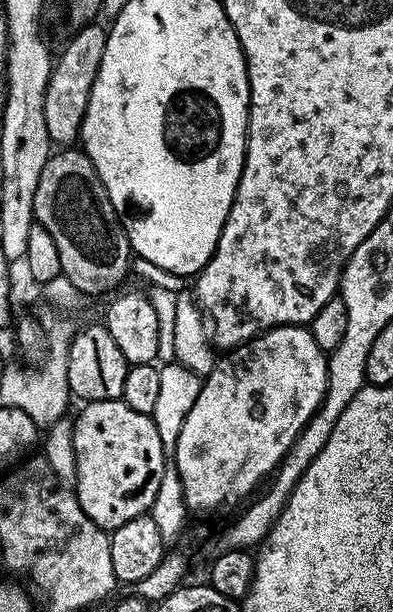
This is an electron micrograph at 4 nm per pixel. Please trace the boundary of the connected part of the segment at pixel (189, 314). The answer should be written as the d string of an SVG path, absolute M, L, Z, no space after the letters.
M155 286L152 288L152 290L149 290L148 291L148 298L149 298L149 301L151 302L152 306L155 308L155 312L156 312L156 318L157 318L157 321L159 322L159 350L157 351L157 360L160 362L160 363L163 363L163 362L169 362L171 361L174 356L176 356L176 358L186 367L186 368L181 368L179 365L177 364L167 364L165 365L163 363L163 365L160 367L160 378L159 378L159 391L158 391L158 399L157 401L155 402L155 410L153 411L153 414L152 414L152 418L153 418L153 421L155 422L155 426L156 426L156 430L159 432L159 438L160 438L160 441L163 442L163 446L165 448L165 450L167 452L171 452L174 448L174 446L177 445L177 440L178 440L178 436L179 436L179 430L182 429L182 426L183 426L183 422L186 421L186 416L187 414L189 414L191 412L191 407L194 406L195 404L195 398L197 398L199 396L199 394L201 393L201 386L202 386L202 383L203 383L203 380L202 378L206 377L209 375L209 372L212 370L212 368L214 367L214 365L216 364L216 361L217 361L217 358L216 358L216 355L213 356L213 352L214 352L214 349L213 349L213 346L212 346L212 343L209 341L209 336L208 336L208 333L207 333L207 326L206 326L206 323L205 323L205 318L204 318L204 315L201 311L201 309L196 305L195 303L195 296L194 296L194 293L189 289L189 291L187 290L183 290L181 291L177 296L176 294L169 288L165 287L165 286Z

